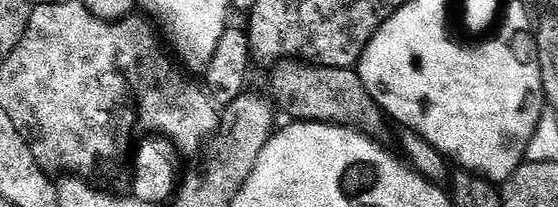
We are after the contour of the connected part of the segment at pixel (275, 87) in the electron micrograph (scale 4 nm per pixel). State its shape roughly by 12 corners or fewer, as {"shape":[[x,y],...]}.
{"shape":[[272,65],[269,98],[304,122],[354,127],[381,111],[354,69]]}

